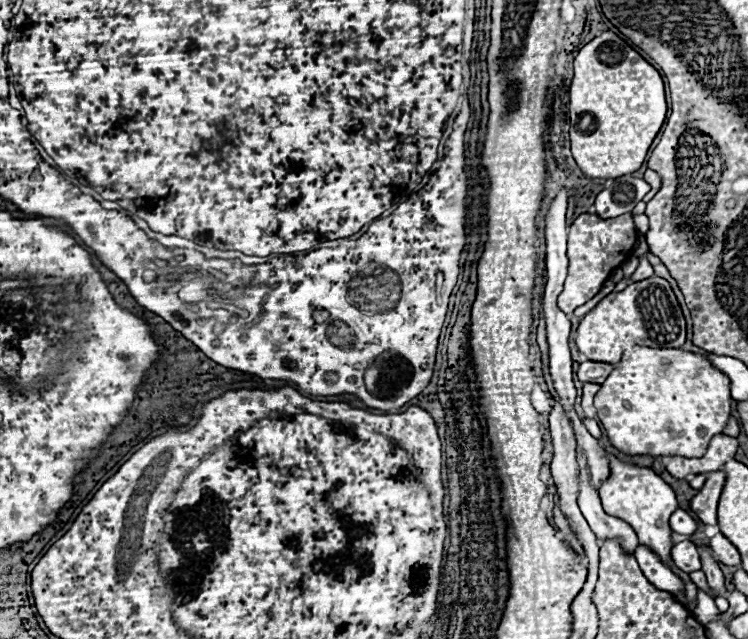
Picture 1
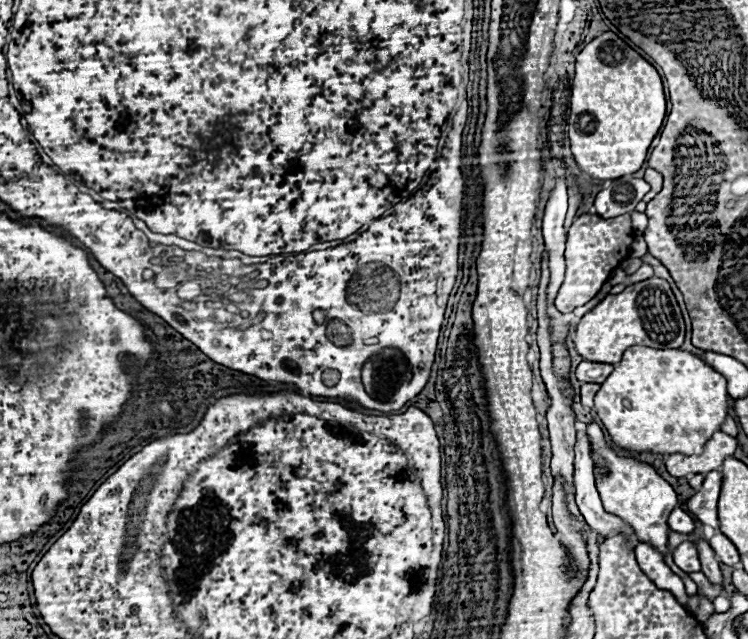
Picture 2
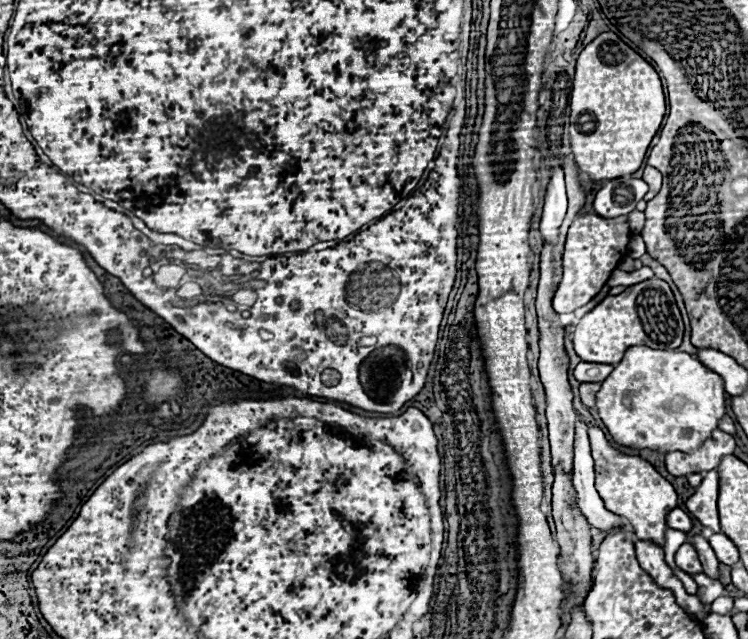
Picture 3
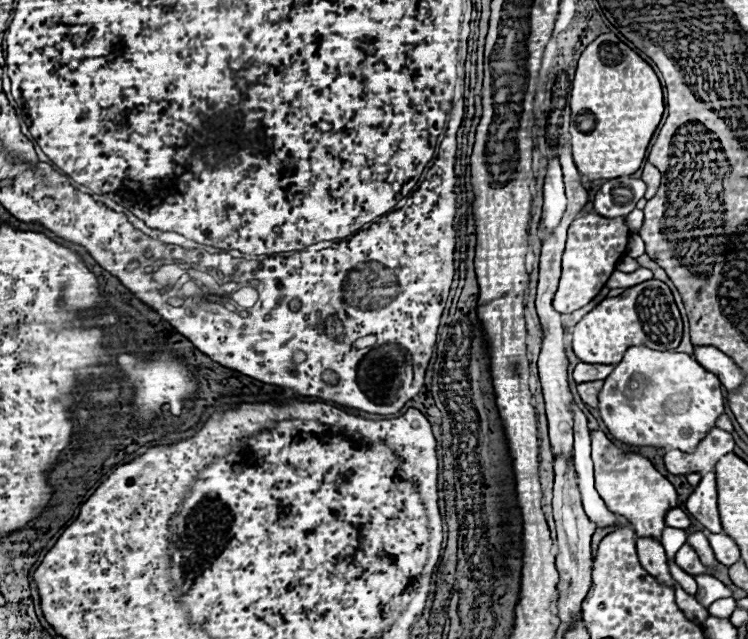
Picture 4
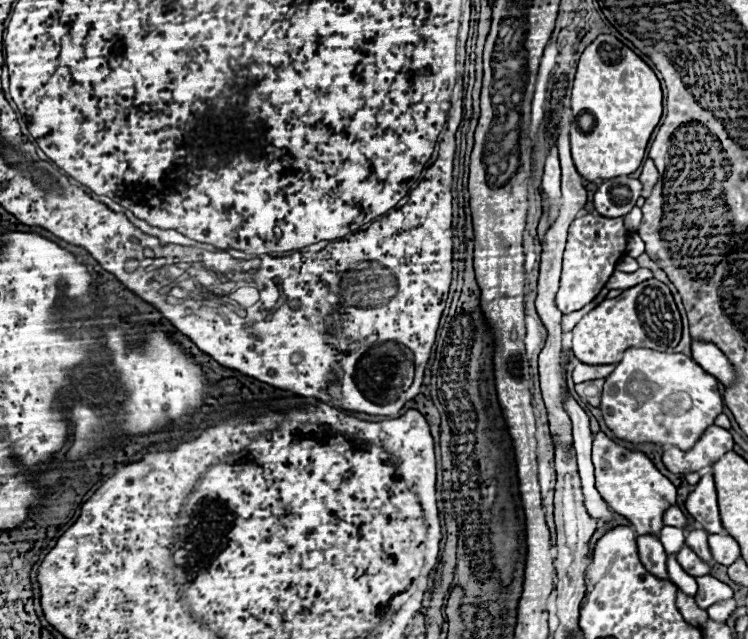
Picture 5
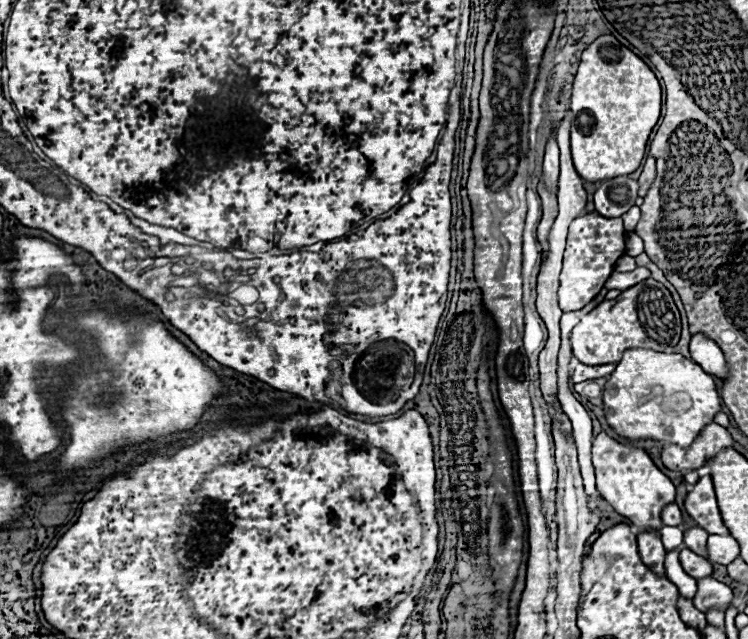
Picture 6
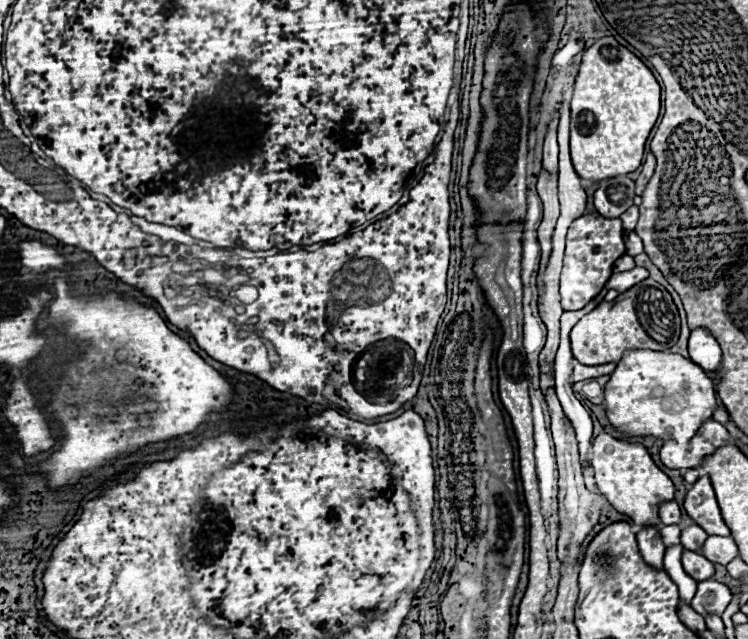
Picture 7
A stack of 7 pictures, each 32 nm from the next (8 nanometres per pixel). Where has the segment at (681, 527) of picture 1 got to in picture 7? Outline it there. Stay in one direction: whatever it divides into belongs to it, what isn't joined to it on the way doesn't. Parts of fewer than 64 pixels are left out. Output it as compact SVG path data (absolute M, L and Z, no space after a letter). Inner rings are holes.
M666 500L666 502L662 502L660 508L658 508L658 516L660 516L660 522L662 522L664 526L668 526L668 524L678 524L678 520L680 520L680 506L678 506L674 500Z

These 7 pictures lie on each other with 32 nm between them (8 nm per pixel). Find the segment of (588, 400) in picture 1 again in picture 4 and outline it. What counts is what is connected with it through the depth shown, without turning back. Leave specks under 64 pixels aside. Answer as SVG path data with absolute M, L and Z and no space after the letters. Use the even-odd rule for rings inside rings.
M596 380L596 382L582 382L576 386L578 388L578 394L580 398L584 400L584 404L596 408L598 406L598 392L602 390L602 380Z

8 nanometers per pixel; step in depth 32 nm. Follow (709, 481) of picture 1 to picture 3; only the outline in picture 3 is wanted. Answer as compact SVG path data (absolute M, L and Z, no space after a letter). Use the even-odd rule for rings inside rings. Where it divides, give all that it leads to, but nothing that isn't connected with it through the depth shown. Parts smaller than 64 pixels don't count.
M712 470L712 472L708 472L704 476L702 484L688 498L686 508L690 508L690 514L702 526L708 526L714 532L720 532L720 520L718 520L716 500L718 500L718 474L716 474L716 470Z

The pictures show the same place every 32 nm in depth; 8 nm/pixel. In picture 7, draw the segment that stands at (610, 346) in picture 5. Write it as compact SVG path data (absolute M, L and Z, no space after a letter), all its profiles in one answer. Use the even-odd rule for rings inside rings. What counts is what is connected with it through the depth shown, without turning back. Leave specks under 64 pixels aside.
M652 278L642 280L612 302L602 302L570 332L574 358L582 364L618 362L628 350L668 350L678 342L680 316L668 290Z

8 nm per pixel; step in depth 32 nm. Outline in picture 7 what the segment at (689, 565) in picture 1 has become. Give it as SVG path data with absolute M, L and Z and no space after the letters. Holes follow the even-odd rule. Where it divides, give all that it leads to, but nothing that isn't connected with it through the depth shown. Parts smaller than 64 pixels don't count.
M684 550L682 566L684 566L684 572L690 578L694 578L696 582L708 580L708 578L714 576L714 564L710 560L706 560L704 556L700 556L696 552L690 552L690 550Z

